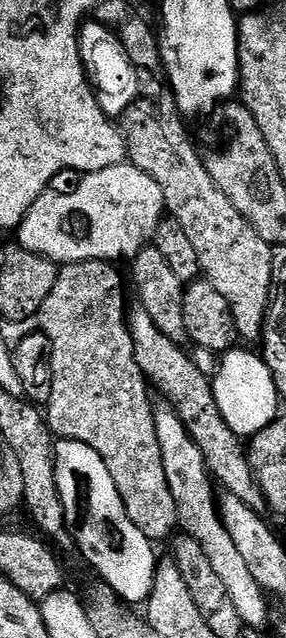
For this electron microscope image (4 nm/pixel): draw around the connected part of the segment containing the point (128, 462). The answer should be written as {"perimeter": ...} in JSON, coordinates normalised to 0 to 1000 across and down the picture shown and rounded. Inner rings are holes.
{"perimeter":[[[297,409],[206,420],[196,450],[182,450],[168,469],[154,469],[154,481],[140,481],[126,498],[140,520],[182,531],[182,625],[154,636],[154,652],[192,687],[308,694],[308,701],[364,719],[364,732],[378,732],[378,745],[392,745],[392,757],[406,757],[406,770],[420,770],[448,813],[503,832],[528,851],[552,851],[626,828],[622,803],[615,782],[601,782],[601,763],[587,763],[587,745],[573,745],[559,688],[545,688],[528,611],[476,569],[462,525],[441,511],[448,470],[427,461],[413,420],[378,409]]]}

